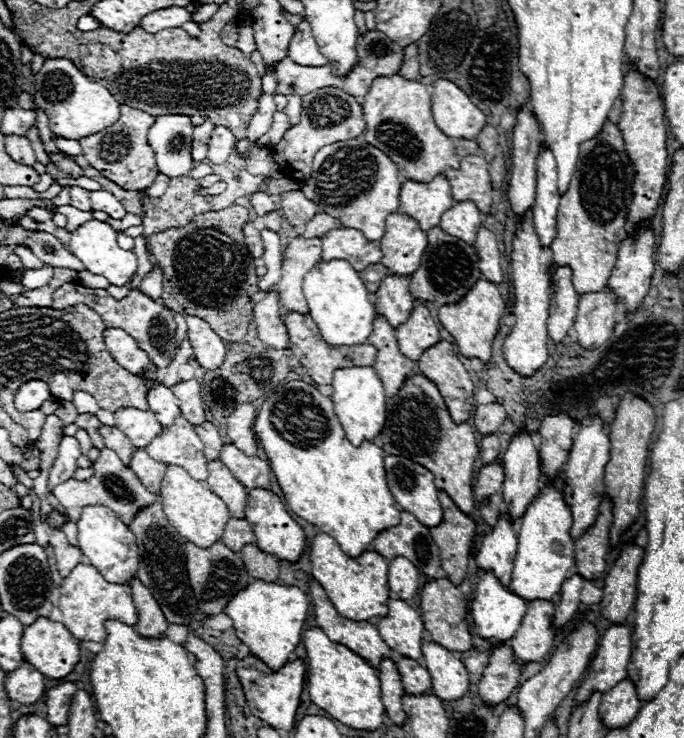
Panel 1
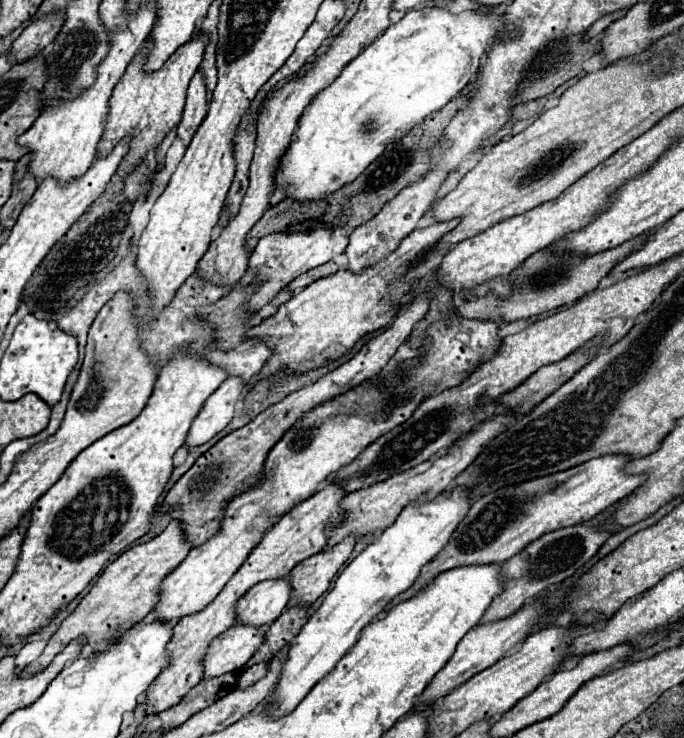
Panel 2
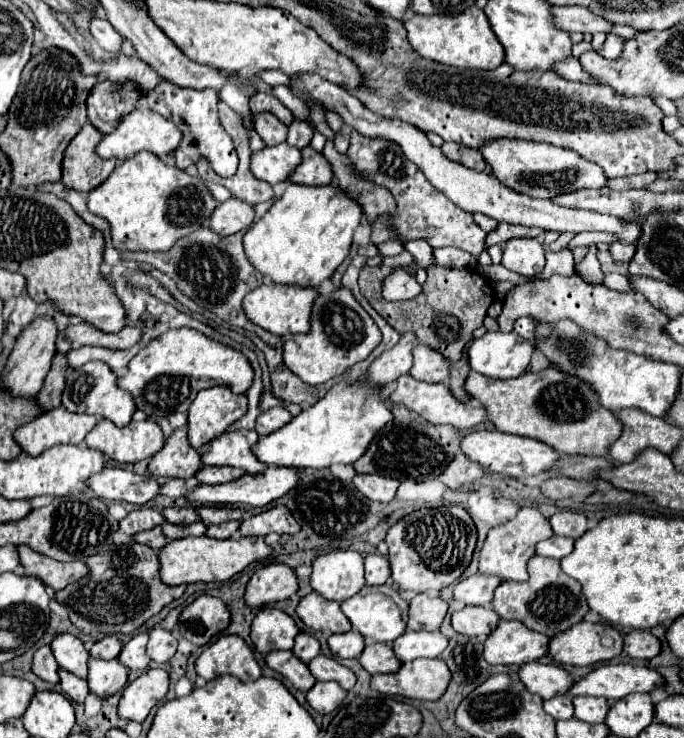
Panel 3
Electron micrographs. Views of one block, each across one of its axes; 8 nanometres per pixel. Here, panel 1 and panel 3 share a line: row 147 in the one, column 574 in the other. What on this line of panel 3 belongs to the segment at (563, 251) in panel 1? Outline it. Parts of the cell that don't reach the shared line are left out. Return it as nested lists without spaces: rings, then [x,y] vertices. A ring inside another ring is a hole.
[[[532,556],[528,560],[528,574],[530,574],[530,580],[524,584],[502,582],[496,588],[494,598],[492,598],[492,608],[500,618],[520,620],[530,630],[552,638],[558,632],[564,632],[568,626],[574,626],[576,622],[580,622],[584,618],[584,614],[590,610],[586,604],[586,598],[580,590],[580,584],[576,580],[568,578],[560,570],[560,564],[556,560],[544,558],[544,556]]]

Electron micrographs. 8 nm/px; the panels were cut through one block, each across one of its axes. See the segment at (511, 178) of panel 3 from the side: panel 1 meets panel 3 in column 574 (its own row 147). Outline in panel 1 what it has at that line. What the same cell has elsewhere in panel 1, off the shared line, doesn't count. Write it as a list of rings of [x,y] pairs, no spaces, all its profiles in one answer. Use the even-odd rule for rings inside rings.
[[[182,114],[156,116],[156,122],[148,132],[148,144],[156,152],[160,174],[178,178],[186,176],[194,168],[194,160],[190,156],[192,130],[194,124],[188,116]]]

